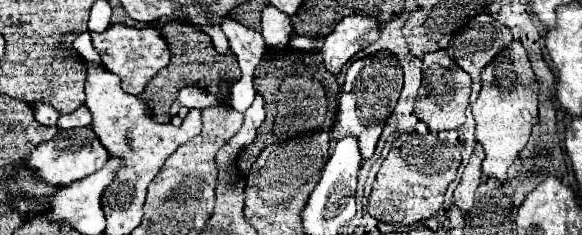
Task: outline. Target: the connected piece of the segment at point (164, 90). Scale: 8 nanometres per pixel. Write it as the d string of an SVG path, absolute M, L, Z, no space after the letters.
M166 23L162 27L162 35L170 47L170 53L172 53L172 59L170 63L146 85L146 91L142 93L142 97L152 105L152 113L156 115L158 121L168 121L168 111L170 111L170 105L174 101L174 93L184 87L184 85L196 85L196 87L202 87L210 93L214 93L218 97L218 101L222 101L222 81L224 77L230 77L230 85L236 83L240 79L240 67L238 67L238 61L236 61L236 55L234 53L226 53L226 55L220 55L212 43L208 41L208 37L200 31L196 31L192 25L184 25L184 23Z

